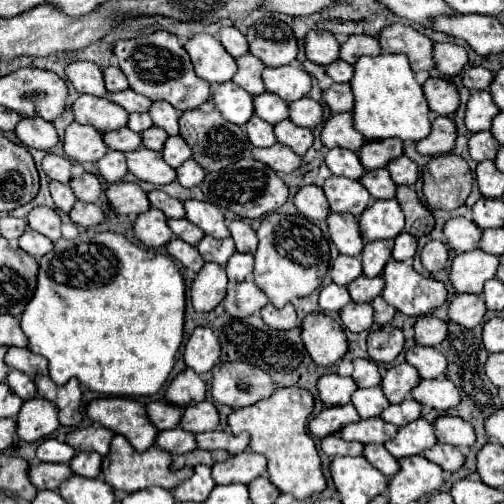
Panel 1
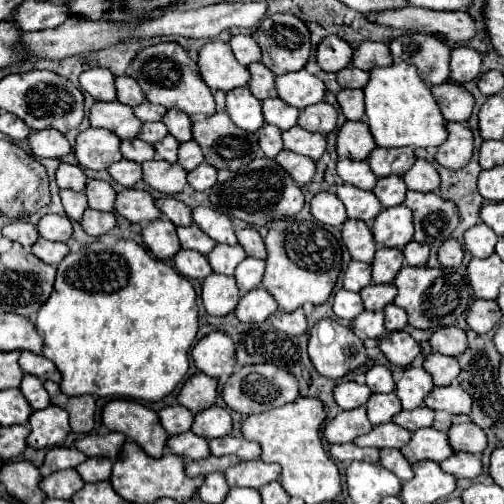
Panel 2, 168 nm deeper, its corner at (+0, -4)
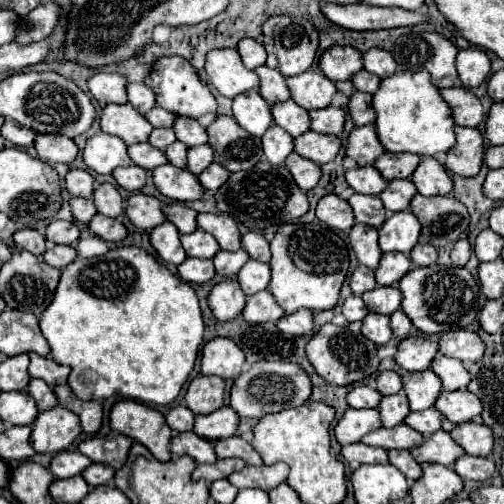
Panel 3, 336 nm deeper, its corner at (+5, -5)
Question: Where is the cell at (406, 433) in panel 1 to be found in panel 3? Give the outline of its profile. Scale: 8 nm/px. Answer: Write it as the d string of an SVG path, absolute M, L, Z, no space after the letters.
M436 431L430 437L424 439L422 445L412 447L410 455L416 459L416 463L440 463L446 467L452 467L452 463L464 455L462 447L458 447L452 437L446 431Z

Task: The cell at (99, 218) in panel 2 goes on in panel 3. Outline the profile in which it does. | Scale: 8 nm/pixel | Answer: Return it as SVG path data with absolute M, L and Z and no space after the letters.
M96 213L96 217L92 217L88 227L90 227L90 231L94 235L98 235L104 241L118 243L118 241L122 241L126 237L126 227L118 219L110 219L110 217L100 215L100 213Z

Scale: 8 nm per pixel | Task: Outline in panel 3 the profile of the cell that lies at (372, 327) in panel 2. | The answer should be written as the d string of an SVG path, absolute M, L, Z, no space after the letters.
M368 313L362 321L362 335L366 335L376 345L384 345L386 341L390 341L392 333L390 333L390 325L388 325L388 317Z

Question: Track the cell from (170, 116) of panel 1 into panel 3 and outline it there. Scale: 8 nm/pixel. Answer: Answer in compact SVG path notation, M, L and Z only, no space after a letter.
M178 117L174 121L172 129L176 133L176 139L182 141L184 145L188 145L188 147L196 147L196 145L206 143L206 129L196 119Z

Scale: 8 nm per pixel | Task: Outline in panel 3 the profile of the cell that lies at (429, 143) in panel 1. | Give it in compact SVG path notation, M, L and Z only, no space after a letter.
M454 127L456 133L456 145L446 153L444 167L452 171L454 175L476 175L482 165L484 147L482 147L482 135L478 129L472 127Z

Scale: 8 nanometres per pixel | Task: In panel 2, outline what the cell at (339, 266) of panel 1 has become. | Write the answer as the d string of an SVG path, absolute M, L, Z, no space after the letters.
M351 262L343 276L343 286L351 292L361 292L365 286L371 284L371 264L365 262Z

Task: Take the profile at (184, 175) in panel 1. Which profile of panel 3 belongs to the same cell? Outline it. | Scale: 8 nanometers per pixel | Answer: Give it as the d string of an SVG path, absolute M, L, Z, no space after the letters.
M210 163L210 165L208 165L208 167L198 175L198 179L202 181L204 189L216 191L216 189L226 181L228 175L230 175L230 171L222 169L222 165L218 165L218 163Z

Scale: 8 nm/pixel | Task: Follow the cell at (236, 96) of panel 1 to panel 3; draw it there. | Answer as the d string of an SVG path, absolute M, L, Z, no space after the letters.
M256 89L236 95L232 111L236 123L254 137L262 137L264 131L274 123L270 115L270 105L260 97Z

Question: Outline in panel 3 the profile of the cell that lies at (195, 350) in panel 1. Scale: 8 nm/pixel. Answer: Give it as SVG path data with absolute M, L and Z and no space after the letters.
M216 337L202 349L200 371L204 375L218 375L222 379L238 377L244 365L244 353L232 339Z

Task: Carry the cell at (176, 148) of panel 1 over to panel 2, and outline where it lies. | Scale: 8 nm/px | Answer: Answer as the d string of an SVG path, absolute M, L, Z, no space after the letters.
M189 140L189 142L183 142L179 146L179 164L185 168L185 170L195 170L205 158L201 156L201 148L195 140Z

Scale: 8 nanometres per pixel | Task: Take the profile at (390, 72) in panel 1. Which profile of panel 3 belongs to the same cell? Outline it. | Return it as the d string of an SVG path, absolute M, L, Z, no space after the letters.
M398 71L382 79L378 91L372 95L372 107L376 111L374 125L378 139L390 153L436 155L446 153L456 143L450 107L440 97L438 87L432 85L430 73L426 71Z

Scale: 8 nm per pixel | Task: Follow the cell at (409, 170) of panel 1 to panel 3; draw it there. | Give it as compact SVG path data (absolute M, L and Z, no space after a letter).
M424 157L410 179L420 195L448 195L452 189L448 171L434 157Z

